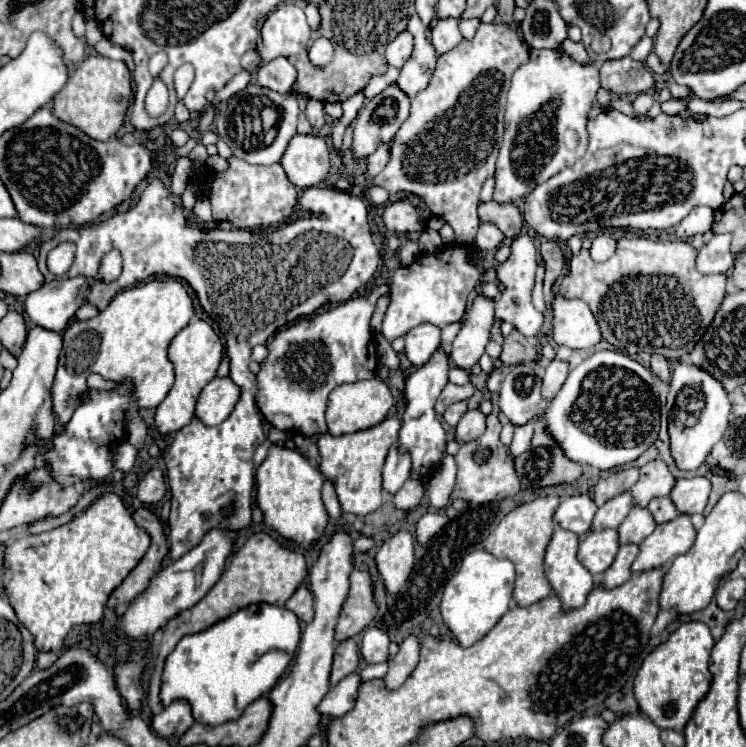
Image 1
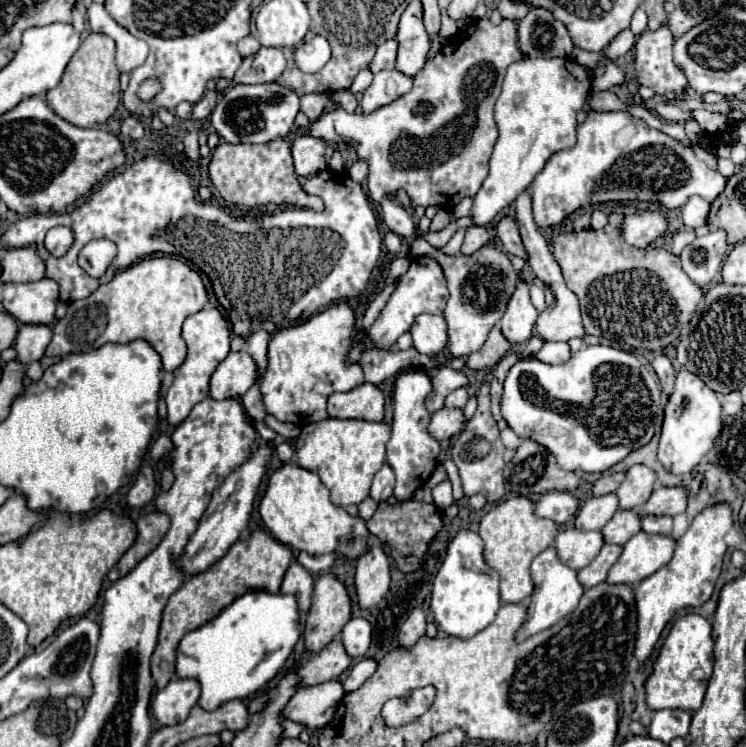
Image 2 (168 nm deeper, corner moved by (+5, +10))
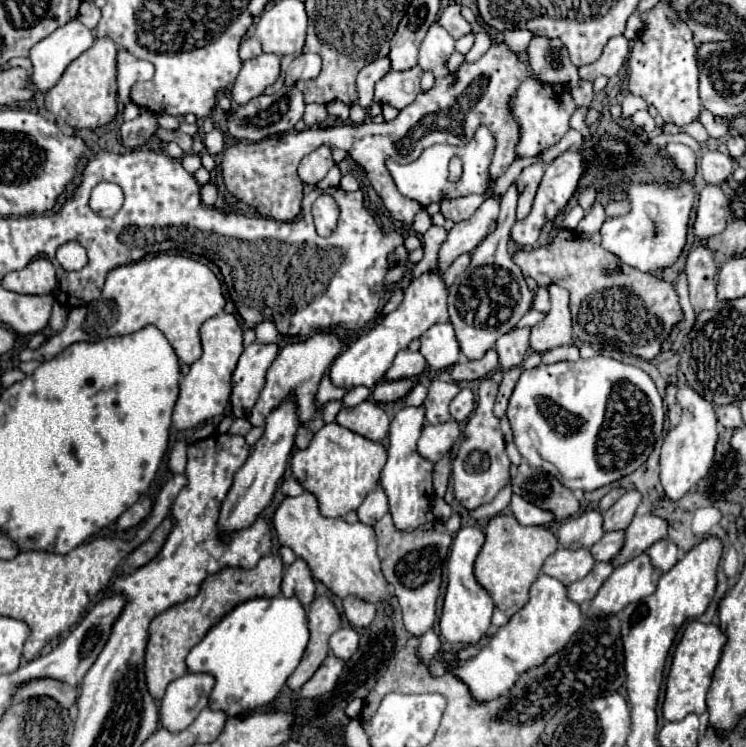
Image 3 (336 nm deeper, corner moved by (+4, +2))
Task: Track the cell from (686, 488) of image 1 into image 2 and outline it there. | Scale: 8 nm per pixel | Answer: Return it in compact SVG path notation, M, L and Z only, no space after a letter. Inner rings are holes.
M656 488L644 508L640 510L640 518L652 516L676 516L686 510L688 494L684 488Z

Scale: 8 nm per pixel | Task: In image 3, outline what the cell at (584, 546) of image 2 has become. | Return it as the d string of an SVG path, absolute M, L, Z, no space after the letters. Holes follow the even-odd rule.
M557 548L553 556L549 556L543 564L543 572L561 580L565 586L571 582L577 582L585 578L593 570L593 556L589 548L569 550L569 548Z

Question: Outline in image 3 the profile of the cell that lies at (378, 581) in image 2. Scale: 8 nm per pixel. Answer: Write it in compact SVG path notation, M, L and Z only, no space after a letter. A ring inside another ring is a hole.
M347 596L343 600L343 608L353 628L369 626L377 614L377 606L373 606L373 602L365 602L363 598L357 598L357 596Z

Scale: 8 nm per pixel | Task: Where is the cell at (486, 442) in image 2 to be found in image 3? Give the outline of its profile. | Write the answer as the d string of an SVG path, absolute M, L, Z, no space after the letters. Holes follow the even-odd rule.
M485 378L479 386L479 398L477 398L477 408L473 416L467 420L465 426L465 436L459 446L459 454L453 460L453 488L455 488L455 498L459 500L461 506L467 510L473 510L477 506L483 506L491 502L501 488L505 488L505 482L509 482L509 458L505 462L505 442L501 434L499 420L493 416L493 402L497 394L497 384L491 378Z

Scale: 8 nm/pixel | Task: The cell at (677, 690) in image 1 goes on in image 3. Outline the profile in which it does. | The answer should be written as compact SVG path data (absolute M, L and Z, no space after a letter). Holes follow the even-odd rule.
M689 622L685 626L683 638L675 648L669 676L665 682L665 700L663 700L663 716L665 720L683 720L687 714L703 714L705 708L705 696L711 686L713 672L721 660L721 652L725 646L725 636L719 630L719 626L703 624L703 622Z

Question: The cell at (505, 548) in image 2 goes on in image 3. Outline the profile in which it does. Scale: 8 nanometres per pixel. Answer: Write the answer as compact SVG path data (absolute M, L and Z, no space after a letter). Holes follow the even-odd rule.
M497 514L485 528L485 544L475 562L477 582L491 594L495 602L493 628L503 626L509 618L529 602L529 586L539 576L545 558L557 550L557 538L543 526L521 526L511 514Z

